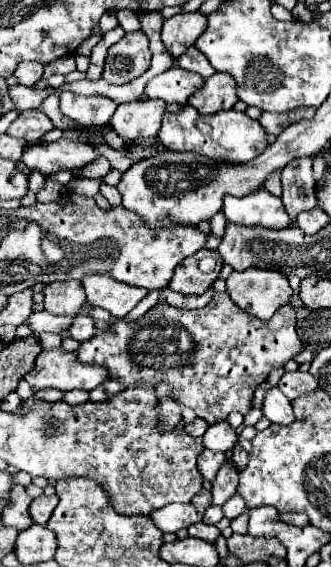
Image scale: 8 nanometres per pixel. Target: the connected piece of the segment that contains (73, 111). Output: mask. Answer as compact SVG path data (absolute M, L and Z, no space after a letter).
M72 92L60 94L60 110L66 118L82 126L102 126L116 112L118 104L108 96L76 96Z

